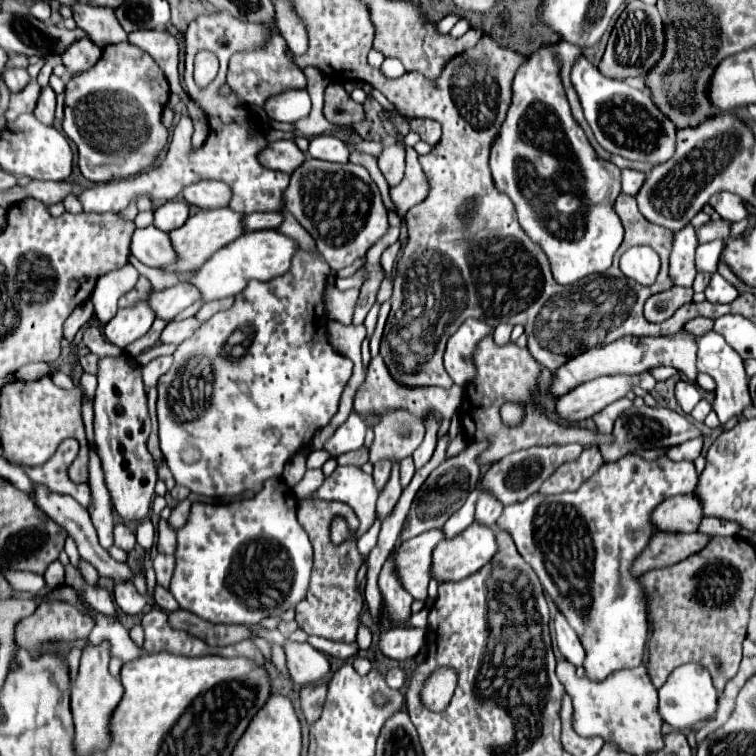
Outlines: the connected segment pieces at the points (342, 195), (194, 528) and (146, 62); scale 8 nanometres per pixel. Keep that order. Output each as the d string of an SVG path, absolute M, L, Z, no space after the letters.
M308 157L298 171L290 175L290 187L286 187L286 199L284 199L284 209L290 211L298 223L312 235L316 241L318 253L328 261L332 271L340 271L348 265L352 265L356 259L364 257L366 251L382 239L388 231L388 211L380 199L380 191L376 183L372 181L370 173L362 165L354 163L330 163L330 161L320 161Z
M274 477L268 479L262 485L262 491L258 491L254 497L250 499L242 499L242 501L232 501L226 505L214 505L214 503L192 503L190 507L190 515L186 521L186 527L180 527L178 531L178 543L176 543L176 567L174 567L174 575L172 575L172 585L170 585L170 593L174 595L174 599L178 601L178 605L190 613L196 613L198 617L210 621L210 623L244 623L244 625L258 625L262 619L266 617L280 617L286 609L296 607L304 597L306 597L306 587L310 583L310 569L312 569L312 545L308 541L308 535L304 531L304 527L298 523L296 519L296 511L298 511L298 499L292 493L292 489L286 485L286 481L282 477Z
M124 41L116 45L106 45L102 57L90 69L76 73L66 83L64 101L64 133L78 147L78 165L86 179L94 183L104 183L112 179L124 179L138 175L140 171L154 165L158 153L168 143L168 129L162 125L162 111L170 97L168 81L158 67L158 63L140 47Z

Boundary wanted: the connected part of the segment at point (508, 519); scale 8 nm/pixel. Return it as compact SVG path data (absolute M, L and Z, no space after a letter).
M628 453L618 461L604 463L578 491L560 493L552 499L550 495L534 493L526 501L504 507L498 527L506 529L514 537L518 553L532 565L544 591L578 633L586 651L584 671L590 681L602 681L618 669L634 669L642 665L648 639L648 619L646 603L638 579L630 575L630 565L654 535L654 527L650 525L652 509L662 503L662 499L692 493L696 483L698 473L692 461L676 463L662 455L648 461L640 455Z

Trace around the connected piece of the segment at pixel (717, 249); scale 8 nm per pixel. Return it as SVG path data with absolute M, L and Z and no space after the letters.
M710 241L706 245L698 245L696 249L696 269L714 273L718 267L718 257L722 253L722 241Z

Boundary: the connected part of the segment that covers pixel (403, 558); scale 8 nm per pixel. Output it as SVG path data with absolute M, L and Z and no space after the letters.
M440 529L426 531L414 539L408 539L398 547L398 555L394 555L394 567L398 567L398 575L402 575L402 585L410 595L418 601L428 599L428 579L432 565L432 549L444 539Z

